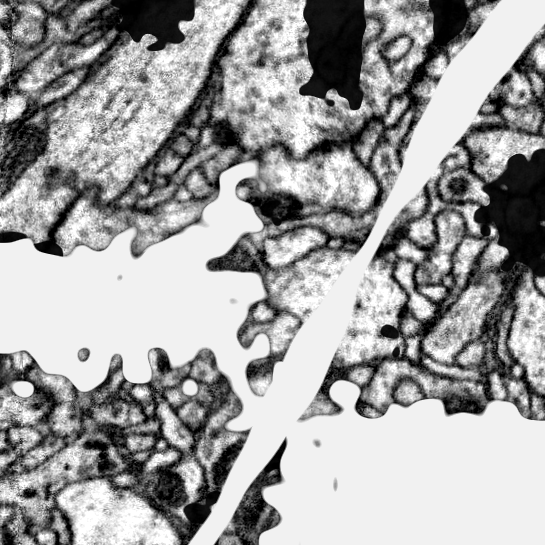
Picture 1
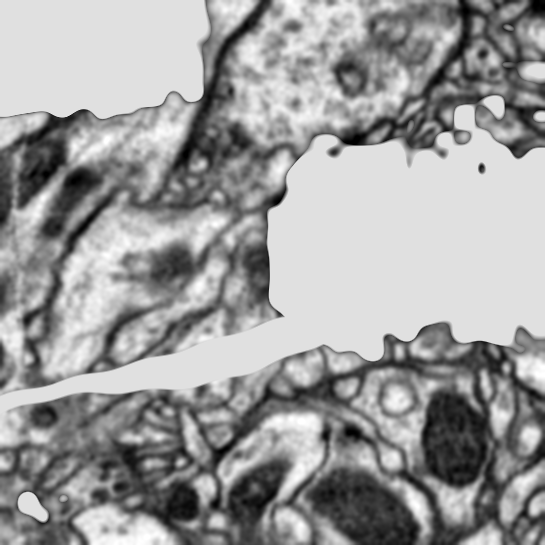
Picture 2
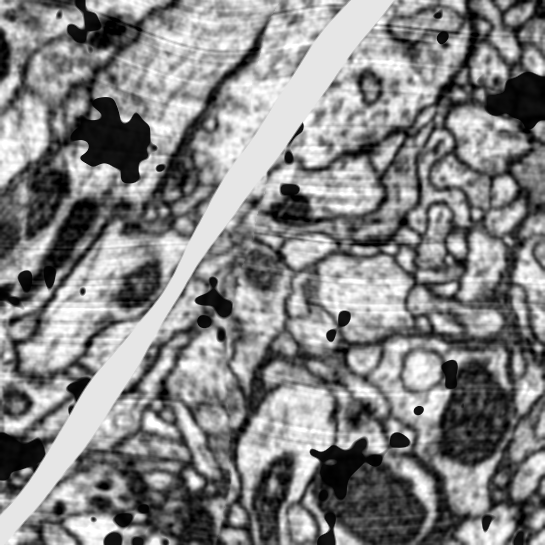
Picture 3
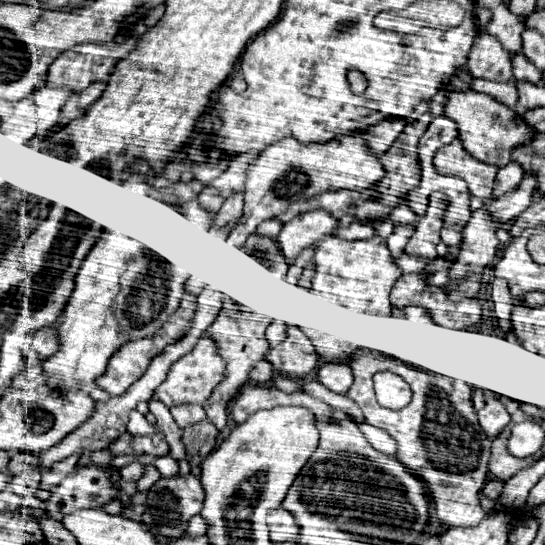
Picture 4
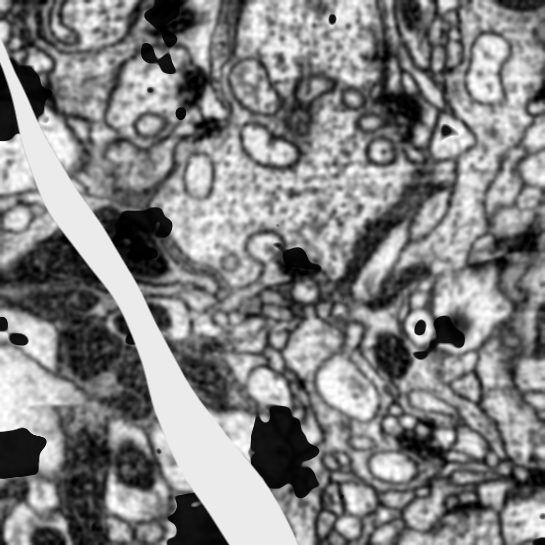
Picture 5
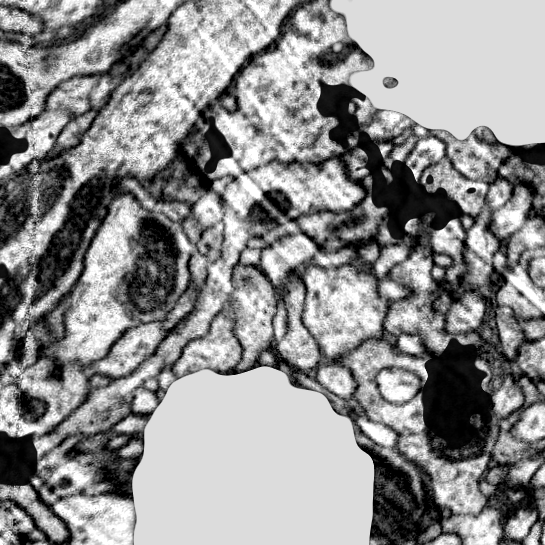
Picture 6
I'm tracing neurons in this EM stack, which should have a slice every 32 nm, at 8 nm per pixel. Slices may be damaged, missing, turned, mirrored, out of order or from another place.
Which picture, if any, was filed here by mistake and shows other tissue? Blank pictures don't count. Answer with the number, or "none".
5

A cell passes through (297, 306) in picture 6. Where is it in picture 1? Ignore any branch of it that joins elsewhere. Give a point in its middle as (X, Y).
(275, 338)

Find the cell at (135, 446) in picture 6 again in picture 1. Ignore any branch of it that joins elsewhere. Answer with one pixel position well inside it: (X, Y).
(133, 442)

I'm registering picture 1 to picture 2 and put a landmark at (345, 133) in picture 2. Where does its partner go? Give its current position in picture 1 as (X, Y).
(336, 133)

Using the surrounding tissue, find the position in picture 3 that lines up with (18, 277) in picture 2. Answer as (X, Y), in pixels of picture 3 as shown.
(15, 291)

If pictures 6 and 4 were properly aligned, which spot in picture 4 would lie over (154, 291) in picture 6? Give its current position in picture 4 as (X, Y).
(147, 310)

